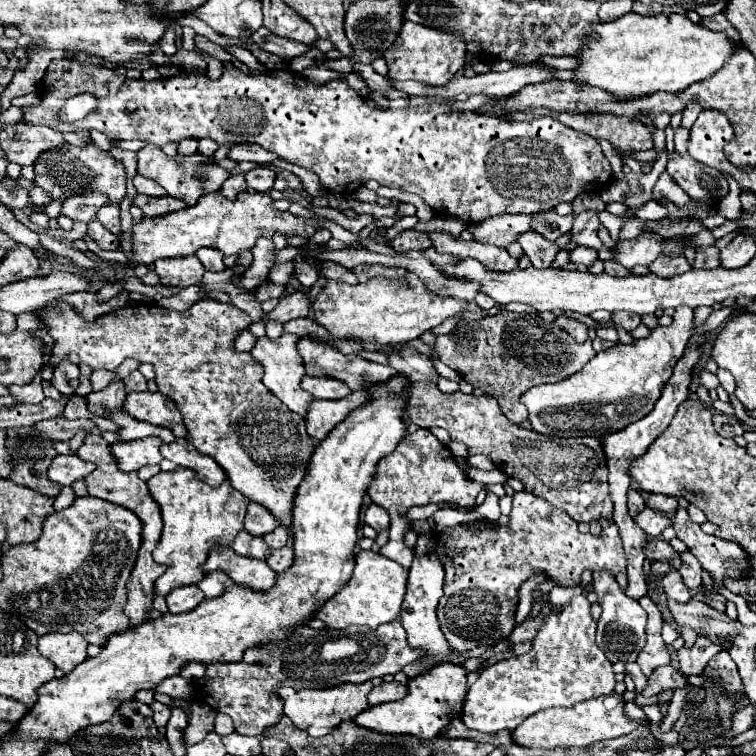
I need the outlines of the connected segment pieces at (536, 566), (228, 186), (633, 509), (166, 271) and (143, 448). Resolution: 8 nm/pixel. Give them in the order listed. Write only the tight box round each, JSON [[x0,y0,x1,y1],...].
[[437,491,627,653],[221,175,247,199],[629,491,645,519],[153,255,205,287],[111,437,163,471]]

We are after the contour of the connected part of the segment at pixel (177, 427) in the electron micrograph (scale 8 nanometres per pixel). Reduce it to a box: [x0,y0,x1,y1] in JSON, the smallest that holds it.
[123,393,187,437]

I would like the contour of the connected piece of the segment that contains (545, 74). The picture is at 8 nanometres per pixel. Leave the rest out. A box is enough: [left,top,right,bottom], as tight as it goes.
[391,63,553,97]

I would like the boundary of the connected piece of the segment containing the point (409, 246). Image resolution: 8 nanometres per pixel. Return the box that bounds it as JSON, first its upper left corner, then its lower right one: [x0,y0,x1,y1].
[391,229,431,253]

